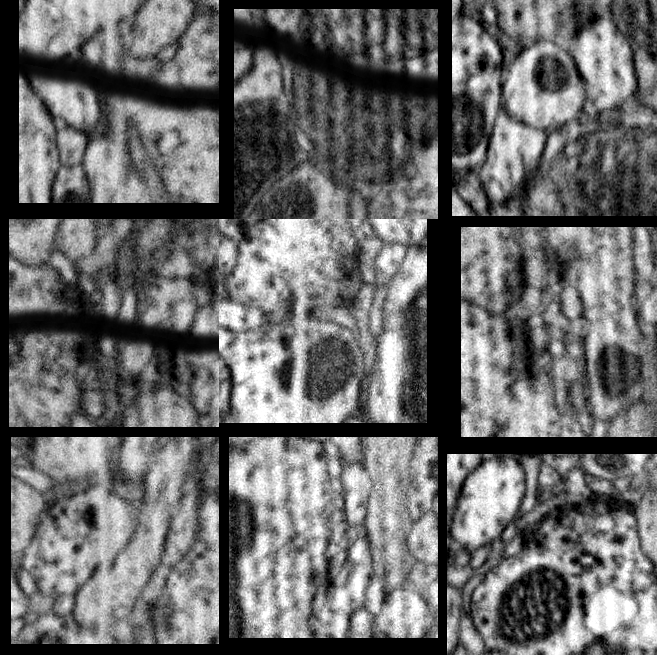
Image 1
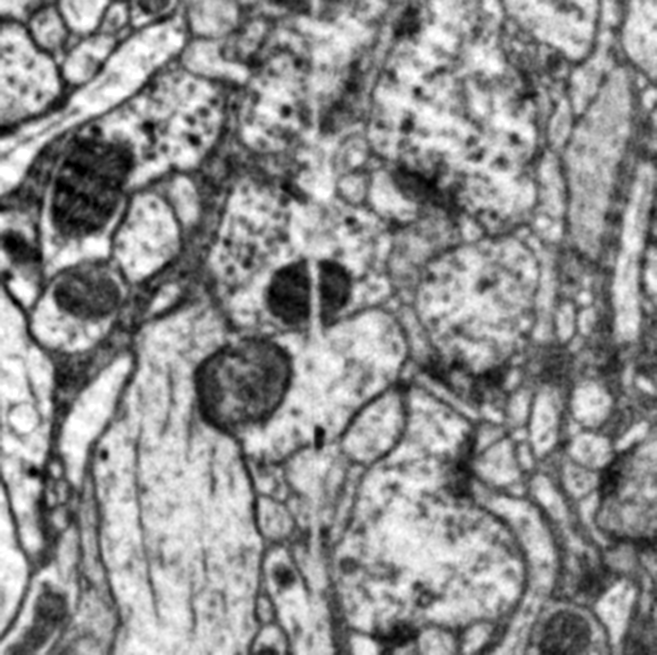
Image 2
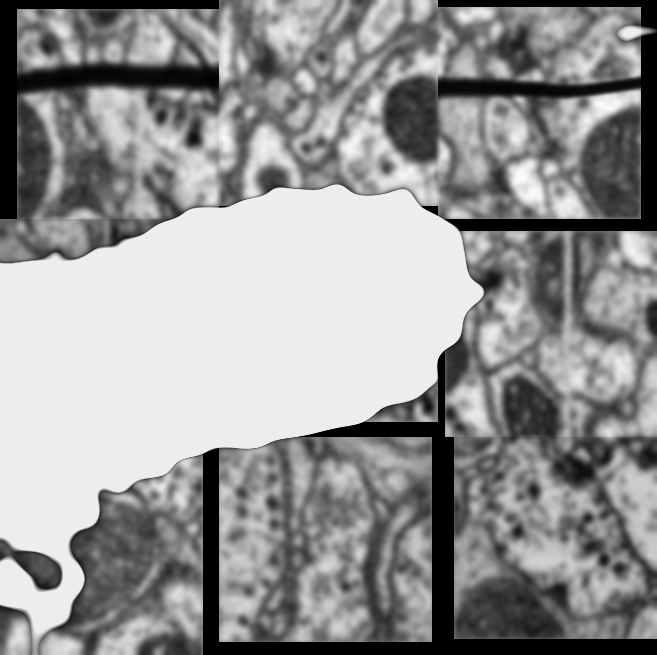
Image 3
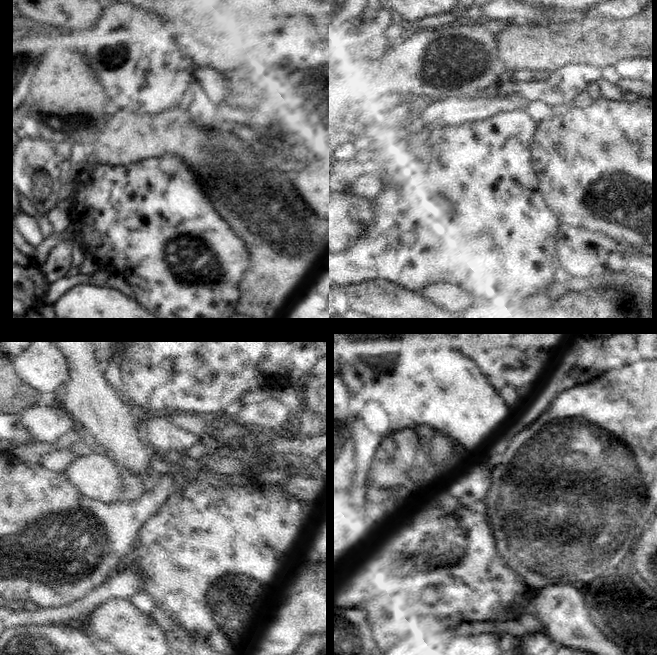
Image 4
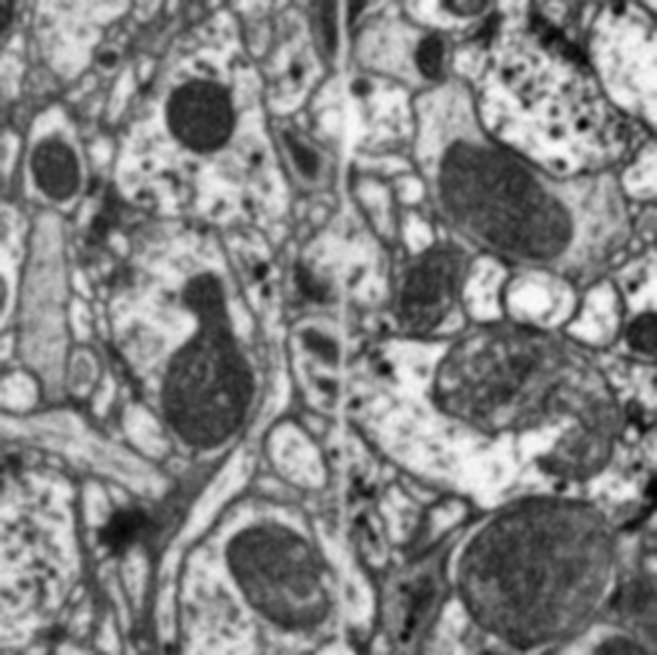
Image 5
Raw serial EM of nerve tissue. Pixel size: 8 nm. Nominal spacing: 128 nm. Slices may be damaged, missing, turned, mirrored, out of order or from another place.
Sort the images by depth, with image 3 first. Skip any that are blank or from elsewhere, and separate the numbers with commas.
3, 5, 4, 1, 2

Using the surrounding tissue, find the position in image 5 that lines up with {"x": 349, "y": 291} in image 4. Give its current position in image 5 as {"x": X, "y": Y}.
{"x": 263, "y": 19}

